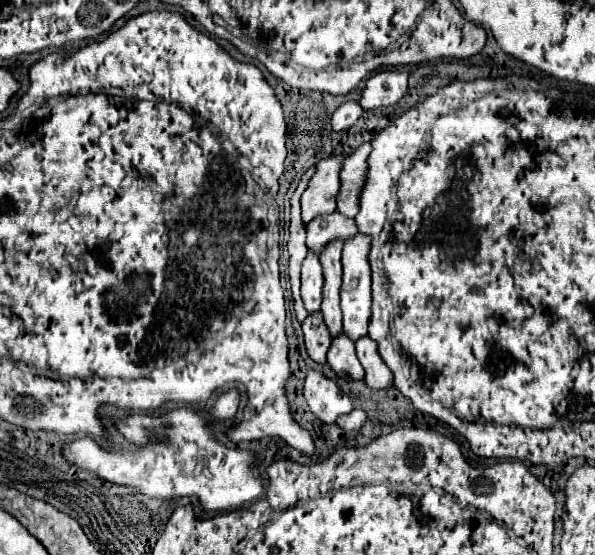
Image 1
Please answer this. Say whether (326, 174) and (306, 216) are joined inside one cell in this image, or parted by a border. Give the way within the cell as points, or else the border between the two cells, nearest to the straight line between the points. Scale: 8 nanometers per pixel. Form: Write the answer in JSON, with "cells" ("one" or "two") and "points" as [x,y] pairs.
{"cells":"one","points":[[319,194]]}

